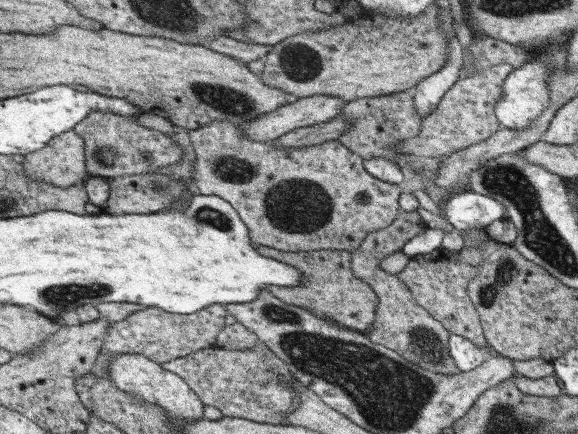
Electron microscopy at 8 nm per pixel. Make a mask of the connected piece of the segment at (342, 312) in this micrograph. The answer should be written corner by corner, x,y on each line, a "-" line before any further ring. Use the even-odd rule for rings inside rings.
260,246
260,252
264,256
274,258
282,264
288,264
296,270
300,270
304,284
298,288
272,288
272,294
288,304
302,310
308,310
312,316
322,318
326,322
336,322
348,330
368,334
374,330
374,316
378,306
378,296
372,288
368,288
364,282
352,276
348,266
348,252
340,250
318,250
318,252
280,252
274,248

